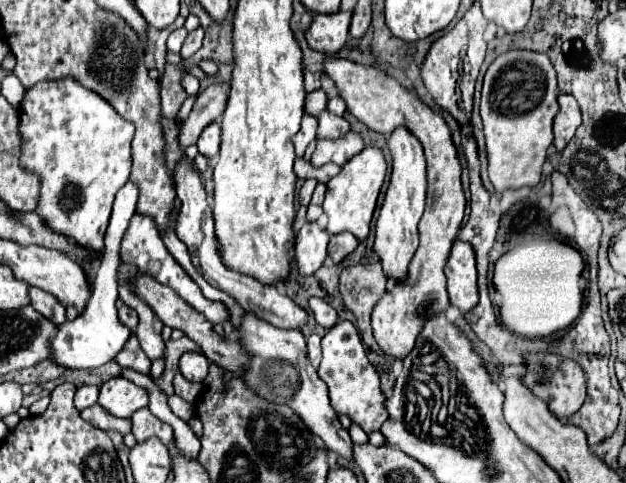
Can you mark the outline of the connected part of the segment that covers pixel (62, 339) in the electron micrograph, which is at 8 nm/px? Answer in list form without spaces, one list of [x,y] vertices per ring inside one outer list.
[[[125,183],[125,187],[121,187],[121,191],[117,191],[117,197],[113,203],[111,221],[109,221],[109,227],[105,231],[105,257],[103,257],[103,261],[97,269],[95,281],[93,281],[93,295],[89,299],[89,307],[75,321],[63,323],[59,327],[59,333],[51,341],[51,345],[53,345],[51,359],[63,367],[69,367],[69,369],[101,367],[101,365],[113,361],[115,355],[133,337],[133,331],[119,321],[115,301],[119,297],[119,293],[117,293],[117,265],[121,261],[119,259],[119,241],[129,225],[131,215],[137,209],[135,205],[137,205],[137,187],[133,183]]]

